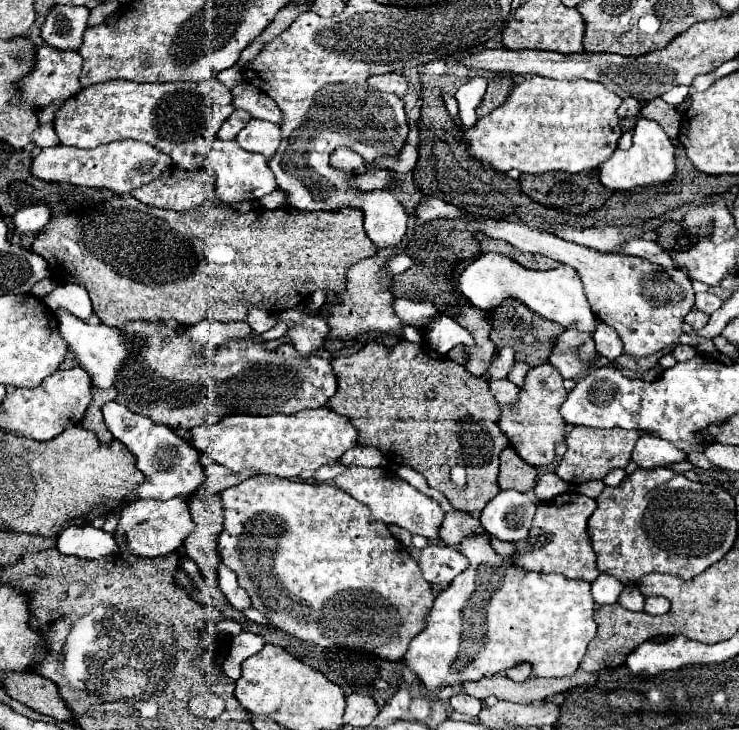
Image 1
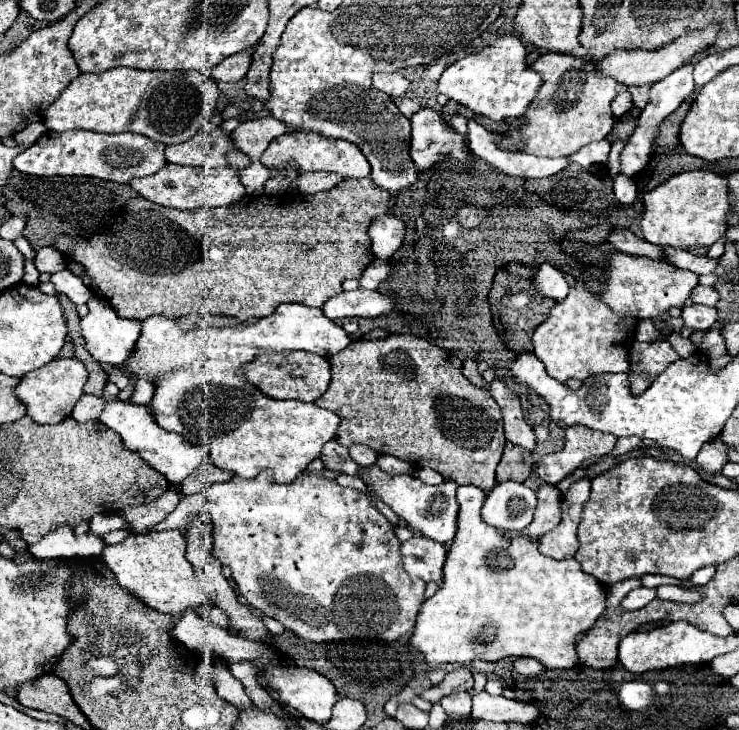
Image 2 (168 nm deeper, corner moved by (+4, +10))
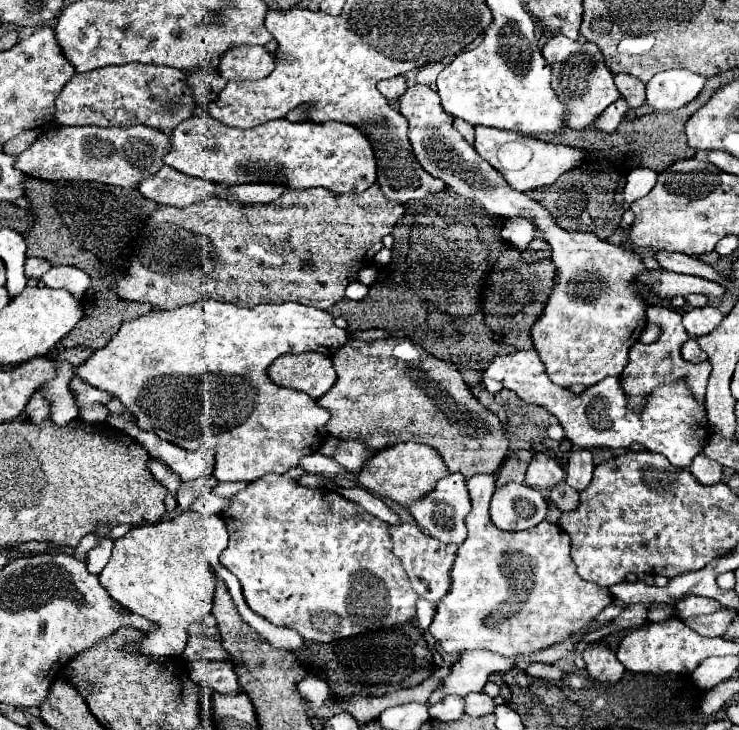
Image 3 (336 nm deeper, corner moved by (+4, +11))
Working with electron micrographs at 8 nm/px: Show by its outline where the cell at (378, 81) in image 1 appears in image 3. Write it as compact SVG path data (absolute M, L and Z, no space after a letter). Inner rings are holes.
M394 76L378 82L378 90L388 98L388 100L398 100L406 92L406 78L404 76Z

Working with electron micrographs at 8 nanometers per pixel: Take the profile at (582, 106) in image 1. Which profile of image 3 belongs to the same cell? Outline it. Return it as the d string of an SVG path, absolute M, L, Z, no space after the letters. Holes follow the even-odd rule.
M552 36L542 48L542 56L552 66L552 88L562 104L568 108L568 128L586 130L594 126L600 114L620 98L614 84L614 74L606 68L604 56L588 40L570 40L566 36Z

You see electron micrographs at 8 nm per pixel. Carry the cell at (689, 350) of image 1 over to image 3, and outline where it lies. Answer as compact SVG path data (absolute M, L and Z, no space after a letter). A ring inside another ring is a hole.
M688 338L684 344L682 344L682 358L686 362L704 362L708 360L708 356L700 350L696 338Z

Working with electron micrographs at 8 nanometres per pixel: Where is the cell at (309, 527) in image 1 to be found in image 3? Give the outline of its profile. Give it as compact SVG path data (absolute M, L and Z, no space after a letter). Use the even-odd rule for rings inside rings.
M266 474L260 480L250 482L244 490L240 490L238 494L234 494L226 506L226 510L220 514L230 542L228 548L220 554L220 564L226 566L242 584L242 592L246 598L246 604L260 614L262 618L270 620L276 626L286 626L296 630L304 640L314 640L314 642L334 642L340 638L350 638L350 636L358 636L362 632L370 632L370 630L378 630L378 628L388 628L388 626L398 626L398 624L406 624L416 616L416 600L418 594L412 590L410 580L402 568L402 562L394 556L392 552L392 540L390 540L390 526L382 520L378 520L376 516L368 514L360 504L346 500L342 494L334 492L334 490L324 490L324 488L308 488L298 484L296 480L292 480L290 476L282 474Z

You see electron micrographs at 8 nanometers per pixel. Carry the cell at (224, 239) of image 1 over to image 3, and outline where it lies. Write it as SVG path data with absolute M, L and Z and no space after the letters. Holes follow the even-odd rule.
M372 184L366 192L360 194L334 194L326 188L310 188L310 190L288 190L282 198L270 202L270 204L238 204L238 202L228 202L224 198L208 198L204 202L192 204L188 208L174 208L174 206L160 206L158 210L150 212L144 228L142 228L142 242L138 246L138 252L130 256L128 266L126 266L126 274L122 278L116 280L114 284L114 292L118 294L118 298L128 300L128 302L146 302L156 306L154 310L172 310L178 306L186 306L186 304L194 304L200 300L216 300L216 302L230 302L234 306L246 306L246 308L254 308L258 304L282 304L282 302L302 302L306 306L314 306L320 310L328 310L332 304L340 302L344 298L344 290L350 282L358 280L358 270L366 266L366 256L368 256L368 266L374 264L374 254L382 248L382 236L390 234L394 224L398 222L398 218L404 214L404 206L386 198L382 194L382 190L378 188L378 184Z

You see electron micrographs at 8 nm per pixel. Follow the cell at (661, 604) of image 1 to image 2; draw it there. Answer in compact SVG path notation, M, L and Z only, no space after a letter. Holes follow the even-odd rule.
M660 585L658 587L658 599L666 601L678 601L678 603L696 603L702 599L702 591L698 589L686 589L680 585Z

